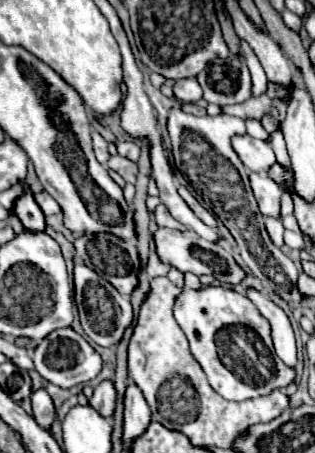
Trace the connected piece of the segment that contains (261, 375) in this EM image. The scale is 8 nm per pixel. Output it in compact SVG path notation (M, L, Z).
M184 287L174 305L174 319L190 341L190 353L204 369L212 389L224 399L244 401L268 395L294 381L296 371L286 367L276 355L270 325L258 313L246 295L230 287L202 287L200 291Z

